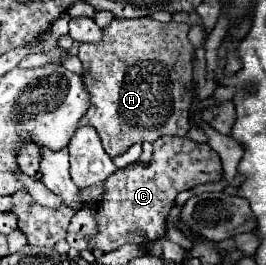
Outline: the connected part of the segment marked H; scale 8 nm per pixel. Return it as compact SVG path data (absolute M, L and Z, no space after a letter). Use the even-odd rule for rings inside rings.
M115 18L105 30L99 44L81 44L79 60L83 62L83 82L91 104L79 126L93 126L101 138L103 150L115 158L125 154L133 144L155 142L159 136L187 136L189 110L193 104L193 44L187 38L189 26L179 22L157 22L153 18L123 20Z

